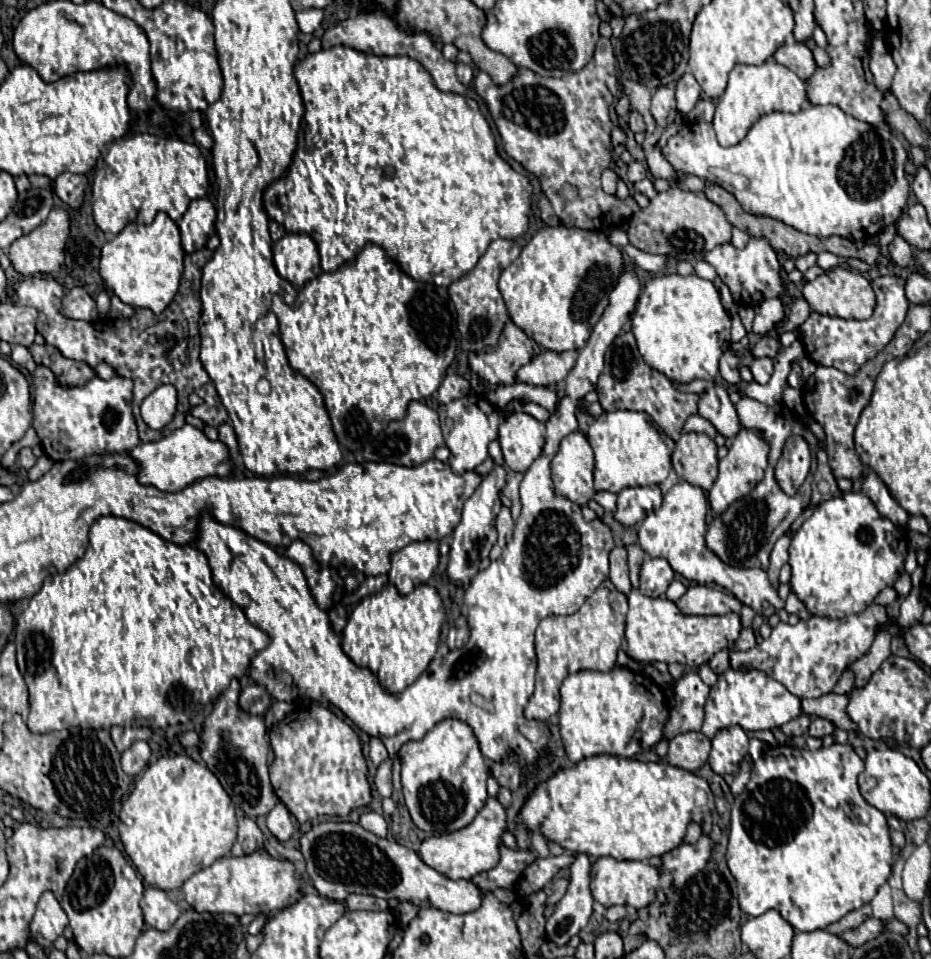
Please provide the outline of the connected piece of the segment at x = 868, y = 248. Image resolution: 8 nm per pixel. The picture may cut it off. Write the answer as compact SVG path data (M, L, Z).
M709 184L707 190L705 190L705 196L707 196L711 202L715 202L717 206L721 206L721 210L723 210L725 216L727 216L727 220L729 220L735 228L745 230L745 232L747 232L749 236L753 236L753 238L765 238L765 240L769 240L769 244L773 246L773 250L777 250L777 252L783 250L783 252L785 252L789 258L793 258L793 260L799 258L799 256L805 256L807 252L819 254L819 252L823 252L823 250L833 252L833 254L843 256L843 258L859 258L859 260L867 262L869 266L875 266L877 260L879 260L879 247L873 246L873 244L865 244L865 246L859 250L851 240L841 238L841 236L833 236L833 238L813 238L813 236L803 234L803 232L799 232L799 230L793 230L791 226L785 226L783 222L777 222L777 220L773 220L773 218L751 216L751 214L747 214L745 210L741 210L741 206L739 206L739 202L733 198L733 194L729 194L727 190L723 190L723 188L717 186L717 184Z

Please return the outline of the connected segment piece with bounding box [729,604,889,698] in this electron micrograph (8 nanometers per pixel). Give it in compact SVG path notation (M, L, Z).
M871 604L861 614L853 614L843 620L811 616L809 620L799 620L797 626L779 622L771 636L761 640L755 648L747 652L731 651L730 666L734 670L738 670L740 664L753 666L755 670L765 672L769 678L781 682L797 698L819 698L833 692L835 684L851 666L851 662L863 658L869 652L875 634L887 622L887 612L879 604Z

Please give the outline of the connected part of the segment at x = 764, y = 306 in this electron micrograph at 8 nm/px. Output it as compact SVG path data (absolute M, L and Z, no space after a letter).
M779 298L763 300L757 306L757 312L755 312L753 332L755 334L765 334L765 332L773 330L783 318L785 318L785 308L783 308L783 302Z

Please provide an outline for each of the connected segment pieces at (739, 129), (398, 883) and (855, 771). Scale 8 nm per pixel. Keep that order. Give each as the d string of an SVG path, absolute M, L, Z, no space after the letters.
M769 58L761 66L737 64L729 74L729 84L725 94L717 102L717 110L713 118L717 140L721 146L733 146L741 142L741 138L745 138L747 130L753 126L753 122L757 122L759 116L769 114L773 110L795 114L803 108L805 100L807 100L805 82L789 68L777 64L773 58Z
M351 822L315 824L301 838L301 852L307 862L307 874L323 898L343 902L347 894L371 894L377 898L399 898L419 908L439 908L451 914L475 912L481 906L483 892L471 880L451 880L427 866L417 852L367 832Z
M833 744L829 748L821 746L819 750L801 750L795 746L775 746L763 750L761 758L755 762L751 780L747 782L745 790L735 796L735 804L731 810L731 832L729 832L729 846L727 846L727 865L733 878L737 880L737 890L739 890L739 906L747 916L761 916L767 910L775 908L797 932L813 932L813 930L825 930L829 924L841 920L847 912L861 908L867 904L875 894L877 888L883 886L891 874L891 864L893 864L893 846L889 840L889 828L885 814L871 804L865 802L865 798L859 792L857 786L857 776L863 772L863 760L855 754L851 744Z

